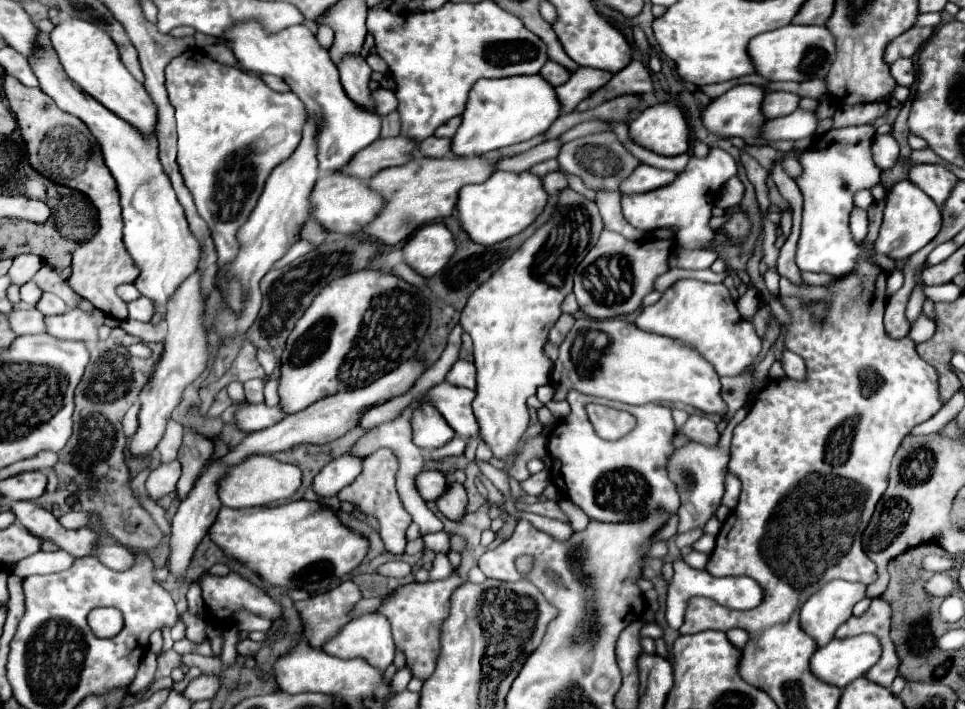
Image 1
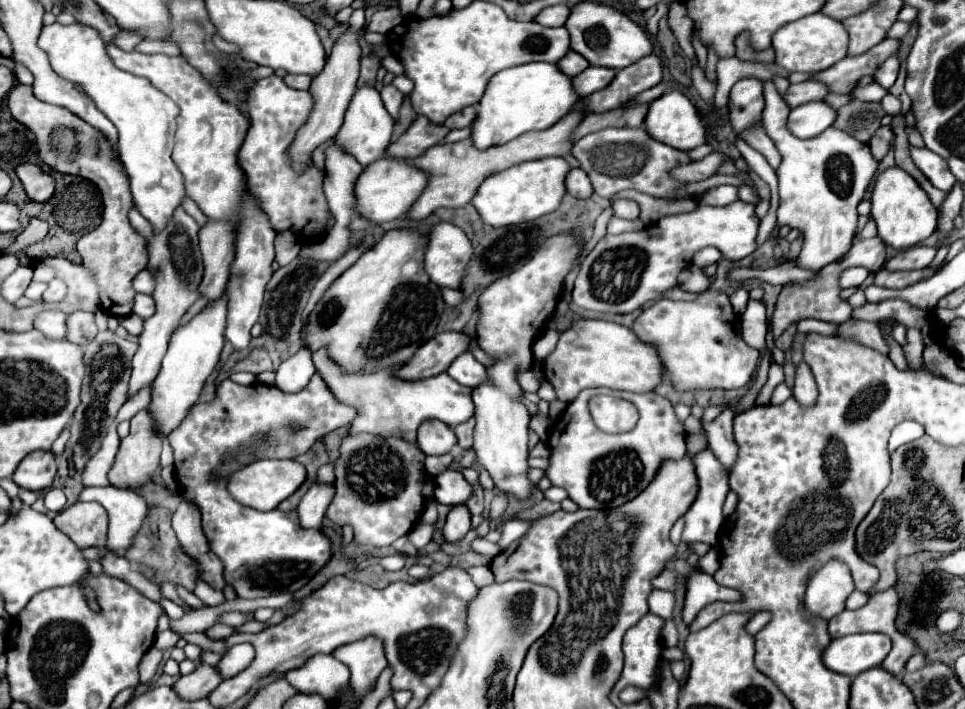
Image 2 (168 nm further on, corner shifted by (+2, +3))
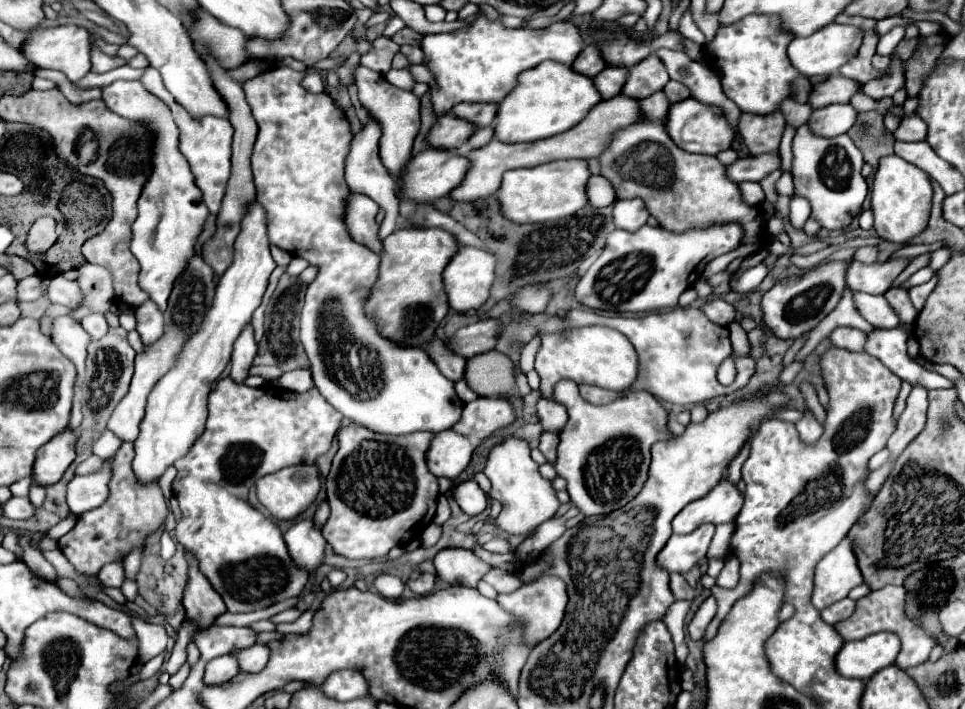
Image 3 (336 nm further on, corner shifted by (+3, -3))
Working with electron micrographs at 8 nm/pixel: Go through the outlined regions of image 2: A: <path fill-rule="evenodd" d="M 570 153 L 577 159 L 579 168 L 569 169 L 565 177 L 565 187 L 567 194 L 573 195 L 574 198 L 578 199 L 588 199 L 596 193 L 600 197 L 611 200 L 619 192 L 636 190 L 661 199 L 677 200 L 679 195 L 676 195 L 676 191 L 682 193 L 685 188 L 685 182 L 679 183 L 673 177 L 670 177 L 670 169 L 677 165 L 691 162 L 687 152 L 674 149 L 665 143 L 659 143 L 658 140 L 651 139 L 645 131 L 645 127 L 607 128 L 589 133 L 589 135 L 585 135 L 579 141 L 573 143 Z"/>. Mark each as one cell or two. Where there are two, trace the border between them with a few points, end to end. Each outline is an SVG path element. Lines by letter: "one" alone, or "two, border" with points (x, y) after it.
A: two, border (579, 168), (586, 173), (595, 192)

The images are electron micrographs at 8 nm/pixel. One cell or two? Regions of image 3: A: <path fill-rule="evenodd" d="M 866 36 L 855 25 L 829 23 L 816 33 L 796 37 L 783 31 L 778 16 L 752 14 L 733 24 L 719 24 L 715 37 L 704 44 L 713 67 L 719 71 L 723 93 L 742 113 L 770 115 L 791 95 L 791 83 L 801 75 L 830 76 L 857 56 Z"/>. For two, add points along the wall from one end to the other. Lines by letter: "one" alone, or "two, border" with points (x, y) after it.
A: two, border (793, 36), (786, 52), (790, 62), (802, 74)

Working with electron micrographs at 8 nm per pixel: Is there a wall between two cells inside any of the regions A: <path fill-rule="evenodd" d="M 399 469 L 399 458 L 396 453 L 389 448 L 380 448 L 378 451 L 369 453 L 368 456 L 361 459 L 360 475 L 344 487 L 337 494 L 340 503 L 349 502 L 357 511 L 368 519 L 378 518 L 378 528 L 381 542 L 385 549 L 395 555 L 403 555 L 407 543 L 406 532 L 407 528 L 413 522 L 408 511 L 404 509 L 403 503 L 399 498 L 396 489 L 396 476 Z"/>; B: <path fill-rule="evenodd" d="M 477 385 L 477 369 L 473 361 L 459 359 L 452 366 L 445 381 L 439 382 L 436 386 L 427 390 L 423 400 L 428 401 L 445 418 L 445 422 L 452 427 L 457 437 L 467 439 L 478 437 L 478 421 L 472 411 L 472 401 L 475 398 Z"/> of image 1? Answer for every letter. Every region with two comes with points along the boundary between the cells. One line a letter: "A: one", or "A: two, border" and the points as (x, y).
A: one
B: two, border (445, 381), (460, 386), (474, 390)

